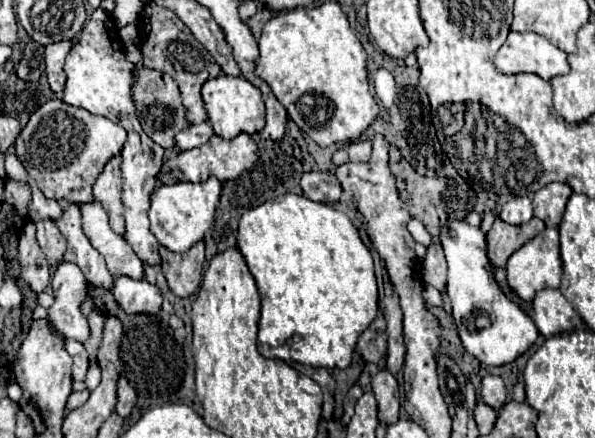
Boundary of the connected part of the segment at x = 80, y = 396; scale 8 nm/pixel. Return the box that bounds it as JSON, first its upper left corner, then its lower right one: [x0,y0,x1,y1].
[65,389,89,411]

